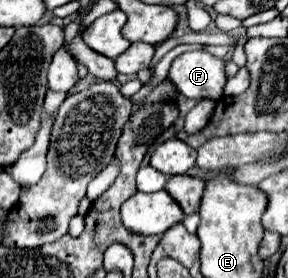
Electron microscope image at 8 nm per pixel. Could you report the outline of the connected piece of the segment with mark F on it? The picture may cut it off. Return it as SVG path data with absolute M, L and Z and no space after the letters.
M207 50L179 54L169 70L171 84L187 98L211 98L217 100L223 94L225 62L209 54Z

